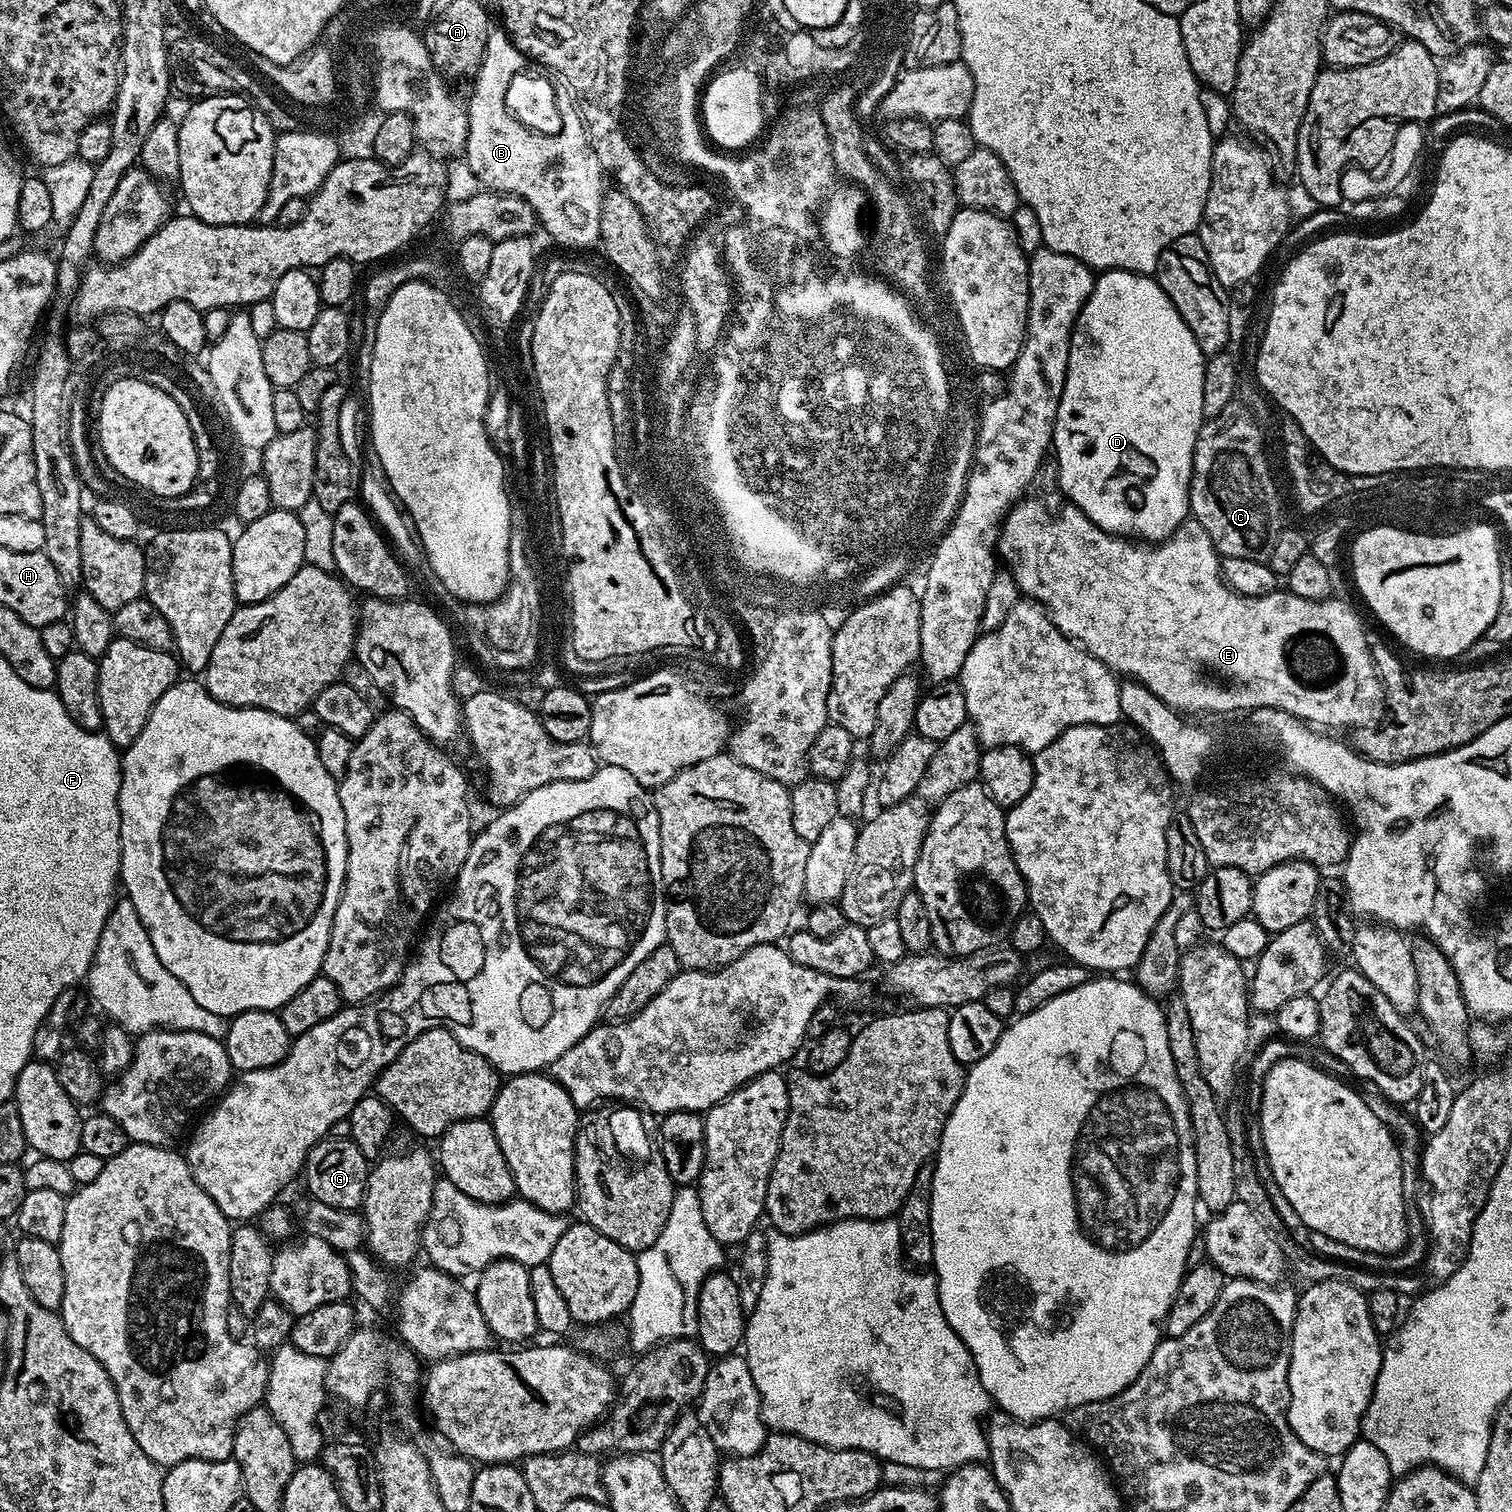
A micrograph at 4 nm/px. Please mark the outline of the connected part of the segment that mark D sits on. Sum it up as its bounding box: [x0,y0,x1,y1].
[1052,270,1206,542]

